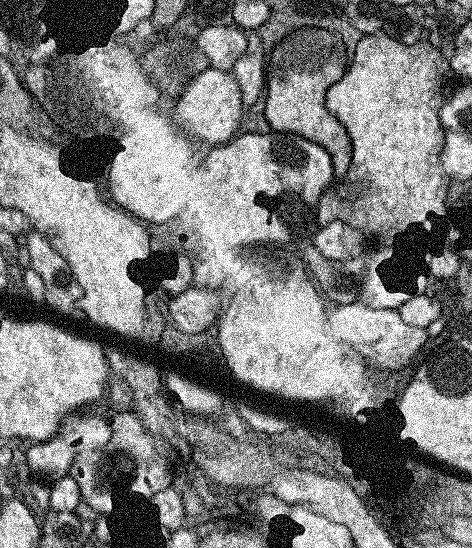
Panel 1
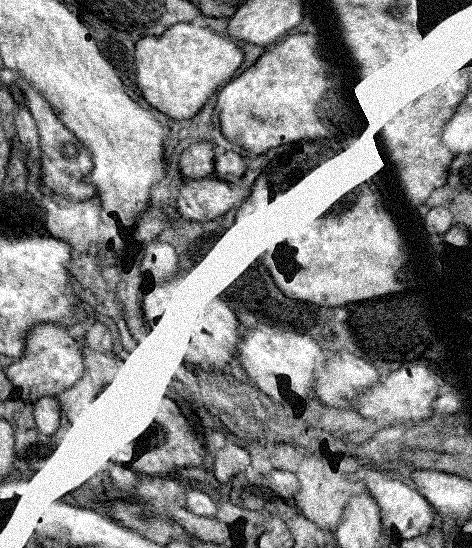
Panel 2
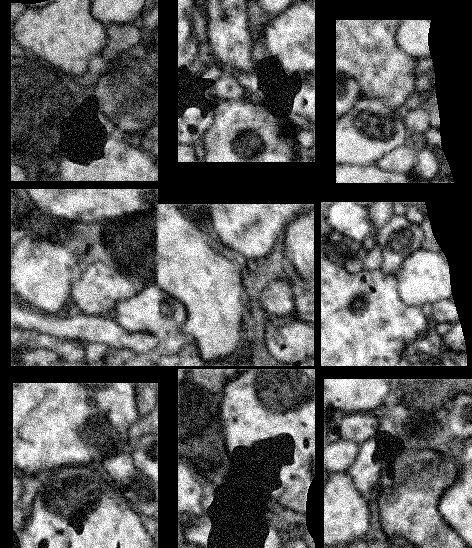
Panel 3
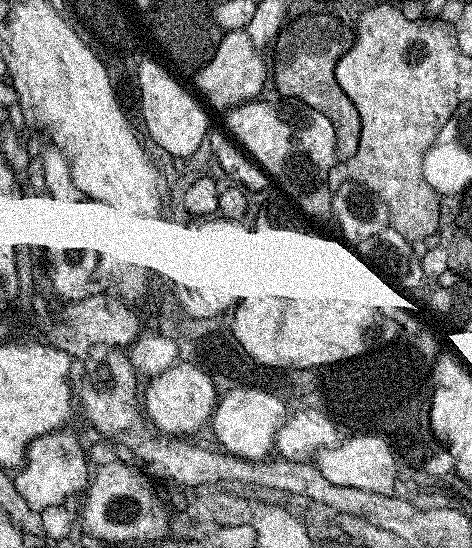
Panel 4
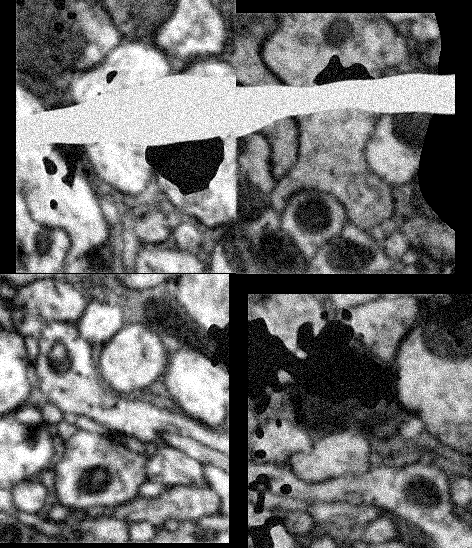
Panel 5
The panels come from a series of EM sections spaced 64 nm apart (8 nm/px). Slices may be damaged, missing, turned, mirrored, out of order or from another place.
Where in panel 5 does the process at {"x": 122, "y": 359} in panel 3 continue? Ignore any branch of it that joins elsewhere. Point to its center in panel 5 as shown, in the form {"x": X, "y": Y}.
{"x": 296, "y": 523}

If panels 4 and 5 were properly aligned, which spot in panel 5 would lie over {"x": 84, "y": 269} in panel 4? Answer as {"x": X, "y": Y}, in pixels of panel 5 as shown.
{"x": 53, "y": 259}

